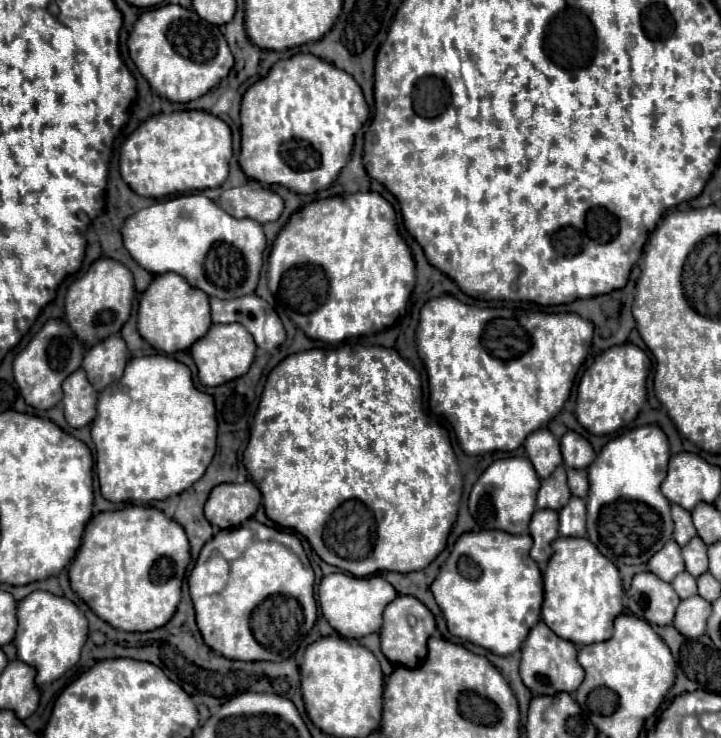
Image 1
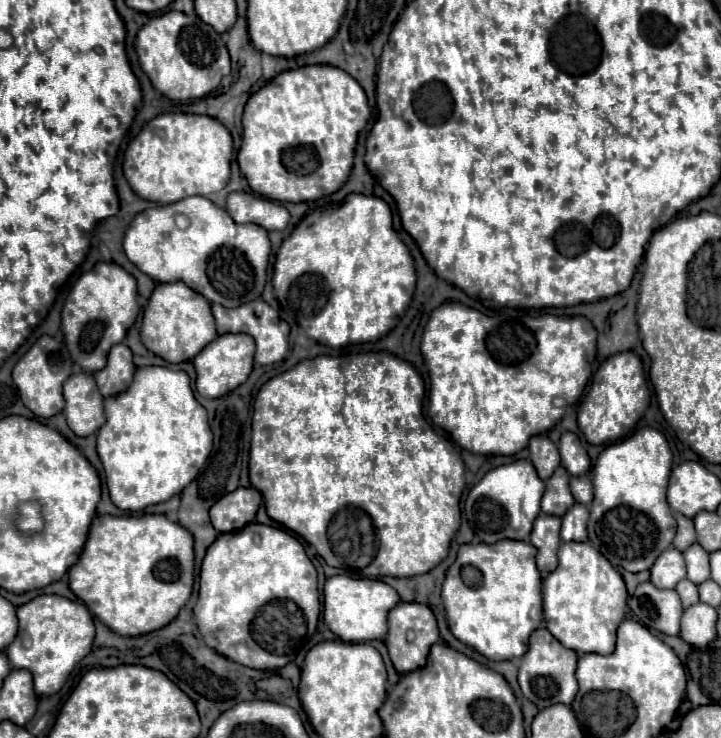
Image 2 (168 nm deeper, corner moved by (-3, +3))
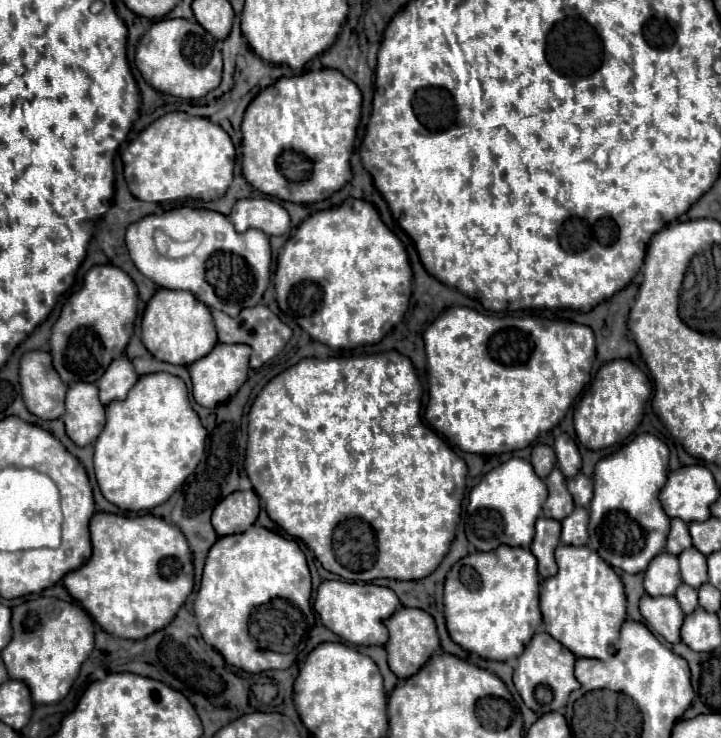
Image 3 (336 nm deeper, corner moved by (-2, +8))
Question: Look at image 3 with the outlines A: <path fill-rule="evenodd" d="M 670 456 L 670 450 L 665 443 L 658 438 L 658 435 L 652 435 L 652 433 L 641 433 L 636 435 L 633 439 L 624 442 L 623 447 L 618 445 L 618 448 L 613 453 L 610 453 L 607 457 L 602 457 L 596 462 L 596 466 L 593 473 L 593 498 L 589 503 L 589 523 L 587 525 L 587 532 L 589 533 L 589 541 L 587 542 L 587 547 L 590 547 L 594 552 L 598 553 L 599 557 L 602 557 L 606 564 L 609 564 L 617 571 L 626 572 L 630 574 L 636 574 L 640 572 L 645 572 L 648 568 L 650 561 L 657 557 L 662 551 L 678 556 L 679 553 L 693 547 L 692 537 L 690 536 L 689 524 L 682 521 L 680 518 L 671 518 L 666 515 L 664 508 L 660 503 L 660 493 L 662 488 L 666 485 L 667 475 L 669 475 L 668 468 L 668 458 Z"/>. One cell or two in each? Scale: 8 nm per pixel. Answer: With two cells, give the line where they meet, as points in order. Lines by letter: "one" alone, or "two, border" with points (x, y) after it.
A: two, border (671, 518), (667, 534), (665, 549)

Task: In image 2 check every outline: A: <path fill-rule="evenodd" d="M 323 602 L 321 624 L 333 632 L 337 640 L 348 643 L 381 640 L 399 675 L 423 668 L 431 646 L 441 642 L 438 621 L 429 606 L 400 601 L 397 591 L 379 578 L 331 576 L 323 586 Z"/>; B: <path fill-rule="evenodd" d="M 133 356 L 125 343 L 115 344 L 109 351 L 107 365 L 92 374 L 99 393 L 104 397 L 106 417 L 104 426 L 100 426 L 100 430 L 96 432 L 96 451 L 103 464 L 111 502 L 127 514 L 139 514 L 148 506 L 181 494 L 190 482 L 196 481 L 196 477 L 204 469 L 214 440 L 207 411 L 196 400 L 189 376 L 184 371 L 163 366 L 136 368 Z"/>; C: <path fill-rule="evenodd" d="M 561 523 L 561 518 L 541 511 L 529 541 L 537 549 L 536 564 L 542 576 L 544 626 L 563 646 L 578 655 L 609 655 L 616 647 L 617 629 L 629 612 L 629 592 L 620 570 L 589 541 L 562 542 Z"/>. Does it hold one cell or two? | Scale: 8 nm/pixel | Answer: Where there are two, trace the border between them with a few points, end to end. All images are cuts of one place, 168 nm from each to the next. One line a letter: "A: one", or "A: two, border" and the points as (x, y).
A: two, border (400, 601), (387, 614), (387, 632), (382, 640)
B: two, border (136, 368), (127, 387), (117, 394), (110, 395), (104, 399)
C: two, border (562, 542), (557, 548), (557, 564), (555, 568), (542, 579)

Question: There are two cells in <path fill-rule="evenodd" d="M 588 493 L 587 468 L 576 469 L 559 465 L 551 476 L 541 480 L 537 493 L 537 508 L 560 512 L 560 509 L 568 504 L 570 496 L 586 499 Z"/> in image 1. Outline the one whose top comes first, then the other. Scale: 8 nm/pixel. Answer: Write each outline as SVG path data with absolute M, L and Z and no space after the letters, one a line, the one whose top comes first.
M559 465L551 476L541 480L537 493L537 508L560 512L560 509L568 504L570 496L572 496L572 492L567 485L566 467Z
M566 467L567 485L569 485L572 496L586 499L589 493L589 481L587 468L576 469Z

